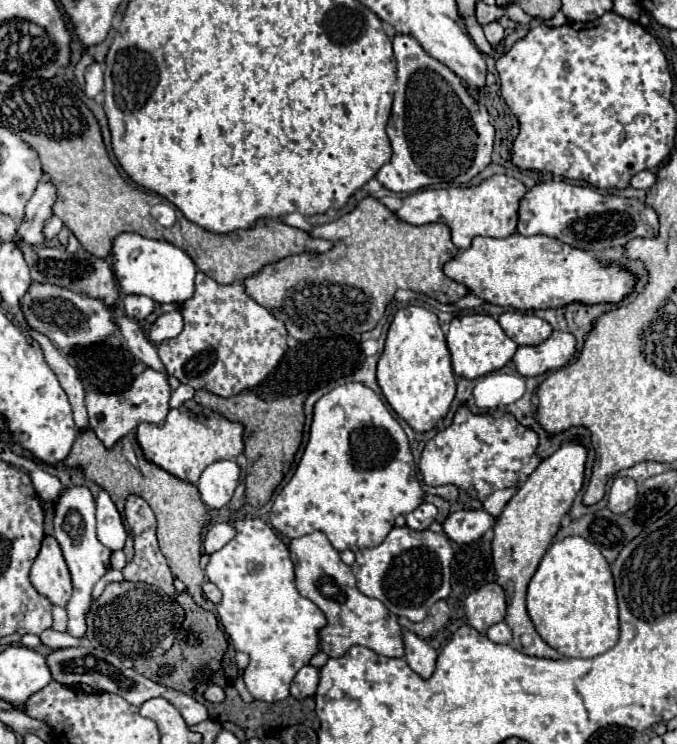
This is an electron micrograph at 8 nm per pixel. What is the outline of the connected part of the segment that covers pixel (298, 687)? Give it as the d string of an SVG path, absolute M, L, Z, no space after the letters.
M302 666L296 674L296 678L292 680L290 684L290 694L298 700L302 698L308 698L308 696L314 696L316 692L316 686L318 686L318 668L314 666Z

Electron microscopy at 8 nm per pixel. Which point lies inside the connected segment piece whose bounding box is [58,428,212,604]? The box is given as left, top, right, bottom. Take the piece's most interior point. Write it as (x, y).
(180, 513)

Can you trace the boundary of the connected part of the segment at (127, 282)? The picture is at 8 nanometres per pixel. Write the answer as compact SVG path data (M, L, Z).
M126 232L116 236L112 258L114 258L112 262L114 276L124 294L148 296L158 304L184 304L194 294L196 266L184 250L176 248L170 242L158 242L142 238L140 234Z

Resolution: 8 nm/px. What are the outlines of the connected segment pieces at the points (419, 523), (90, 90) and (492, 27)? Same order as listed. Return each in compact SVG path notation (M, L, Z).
M424 502L424 504L420 504L416 510L412 510L412 512L406 516L406 526L412 528L412 530L426 530L426 528L434 522L436 514L438 514L436 506Z
M92 64L86 68L86 86L84 86L84 94L88 98L94 98L98 92L102 92L104 88L104 80L102 80L102 66L100 64Z
M498 22L486 24L484 26L484 32L486 32L486 40L492 44L492 48L496 48L504 40L504 28Z

